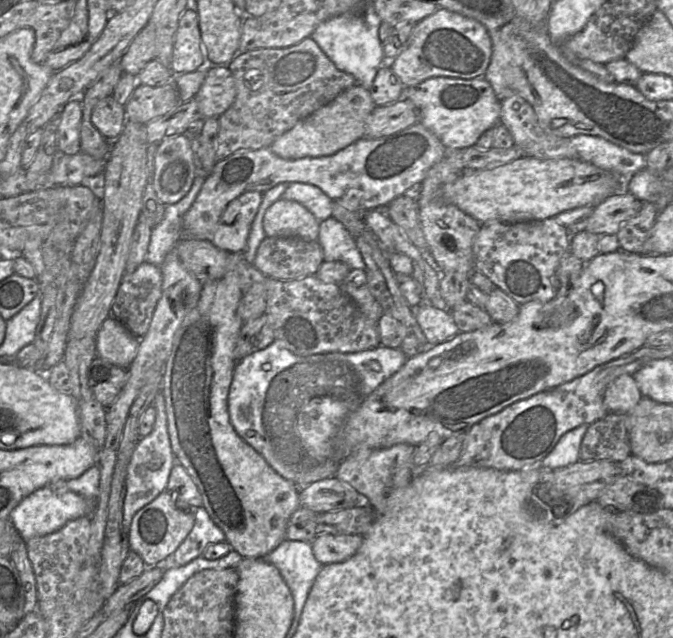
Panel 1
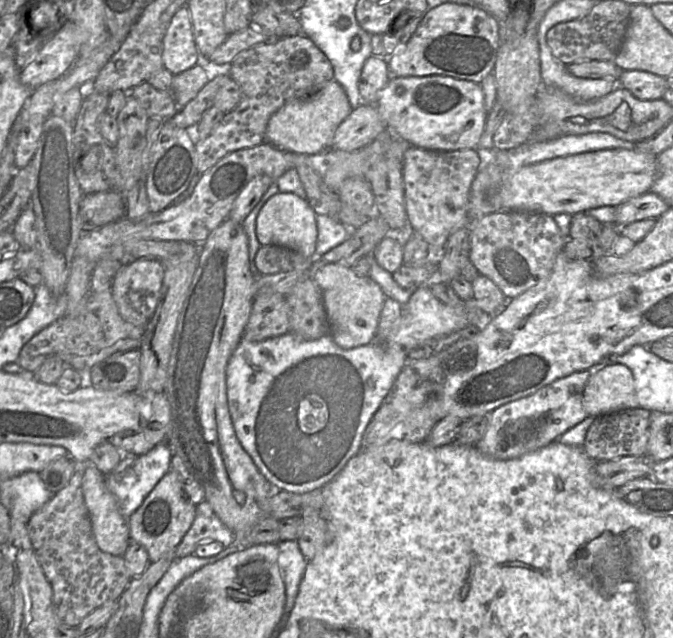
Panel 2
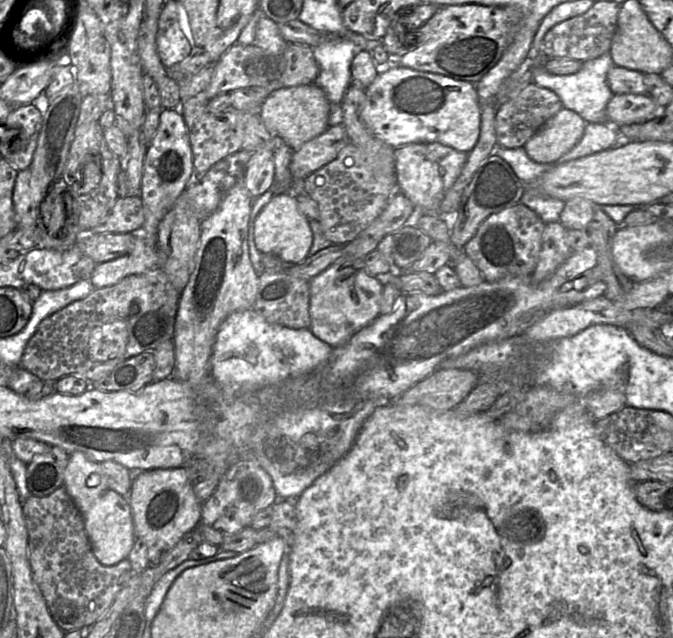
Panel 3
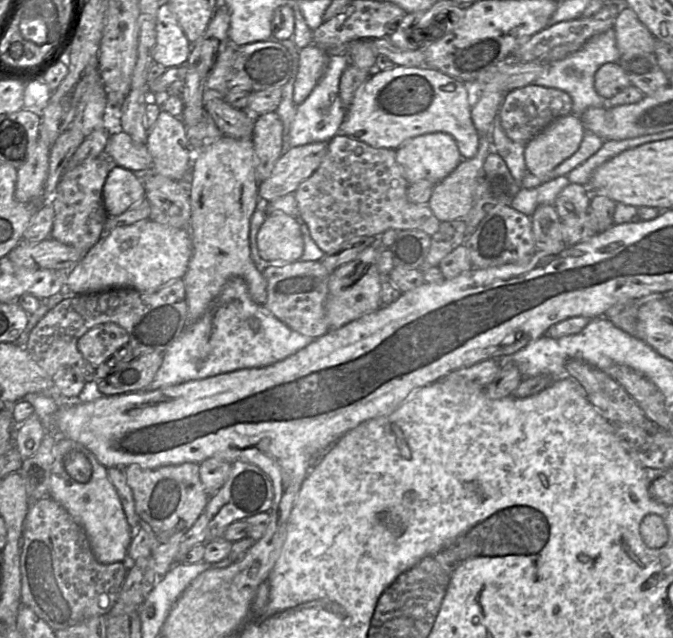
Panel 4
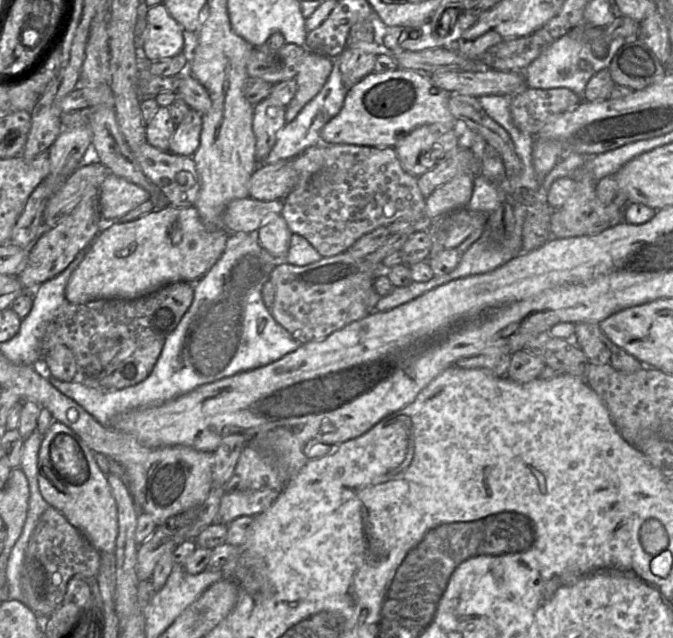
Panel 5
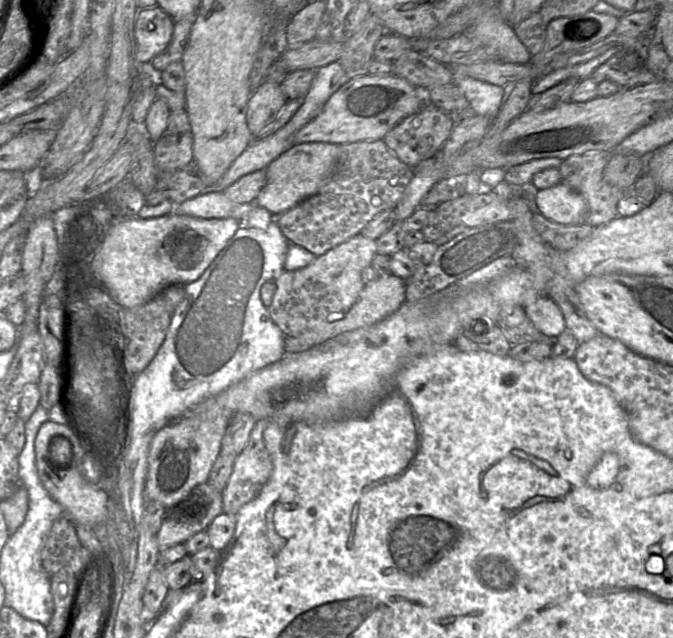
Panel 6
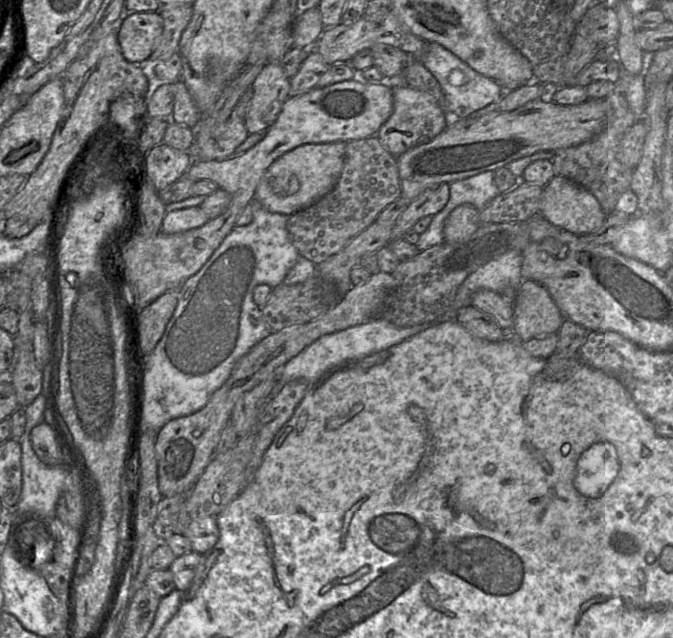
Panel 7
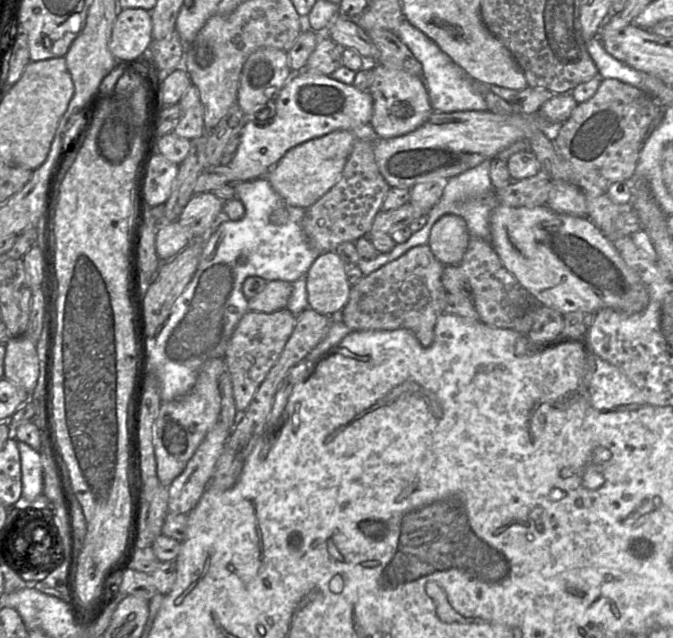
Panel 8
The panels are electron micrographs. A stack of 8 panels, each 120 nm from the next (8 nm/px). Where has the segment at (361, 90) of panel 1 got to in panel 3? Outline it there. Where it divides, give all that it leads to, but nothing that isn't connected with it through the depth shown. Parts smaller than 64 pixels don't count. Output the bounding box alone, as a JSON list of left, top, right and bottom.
[260,83,330,151]

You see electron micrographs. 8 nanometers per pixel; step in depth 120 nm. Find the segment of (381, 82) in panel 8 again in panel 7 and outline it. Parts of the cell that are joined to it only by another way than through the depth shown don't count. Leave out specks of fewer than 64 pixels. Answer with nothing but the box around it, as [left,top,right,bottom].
[377,86,450,157]

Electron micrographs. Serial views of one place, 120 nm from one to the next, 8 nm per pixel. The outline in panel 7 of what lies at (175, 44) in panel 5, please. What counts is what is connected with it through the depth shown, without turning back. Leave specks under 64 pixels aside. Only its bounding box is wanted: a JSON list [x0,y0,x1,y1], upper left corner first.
[117,12,163,63]

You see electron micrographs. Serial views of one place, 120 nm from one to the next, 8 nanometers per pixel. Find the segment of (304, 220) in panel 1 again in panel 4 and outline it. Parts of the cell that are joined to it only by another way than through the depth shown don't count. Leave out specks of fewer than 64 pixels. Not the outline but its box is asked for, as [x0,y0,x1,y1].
[257,214,304,265]

